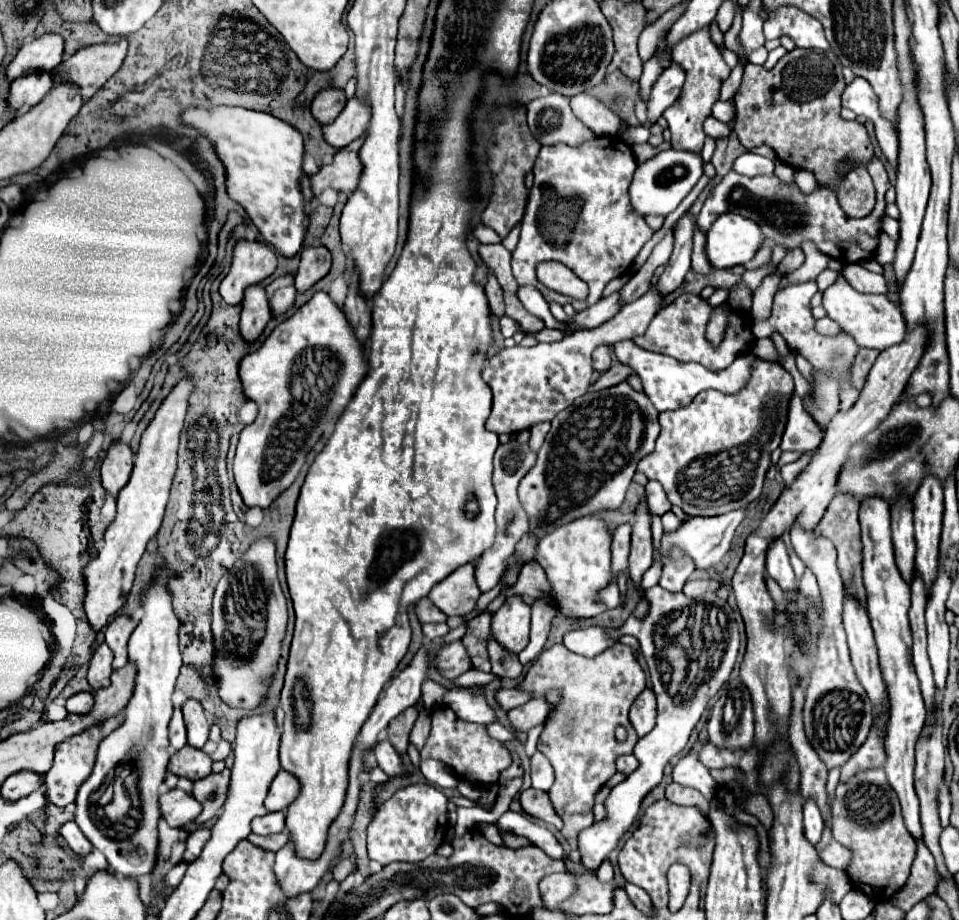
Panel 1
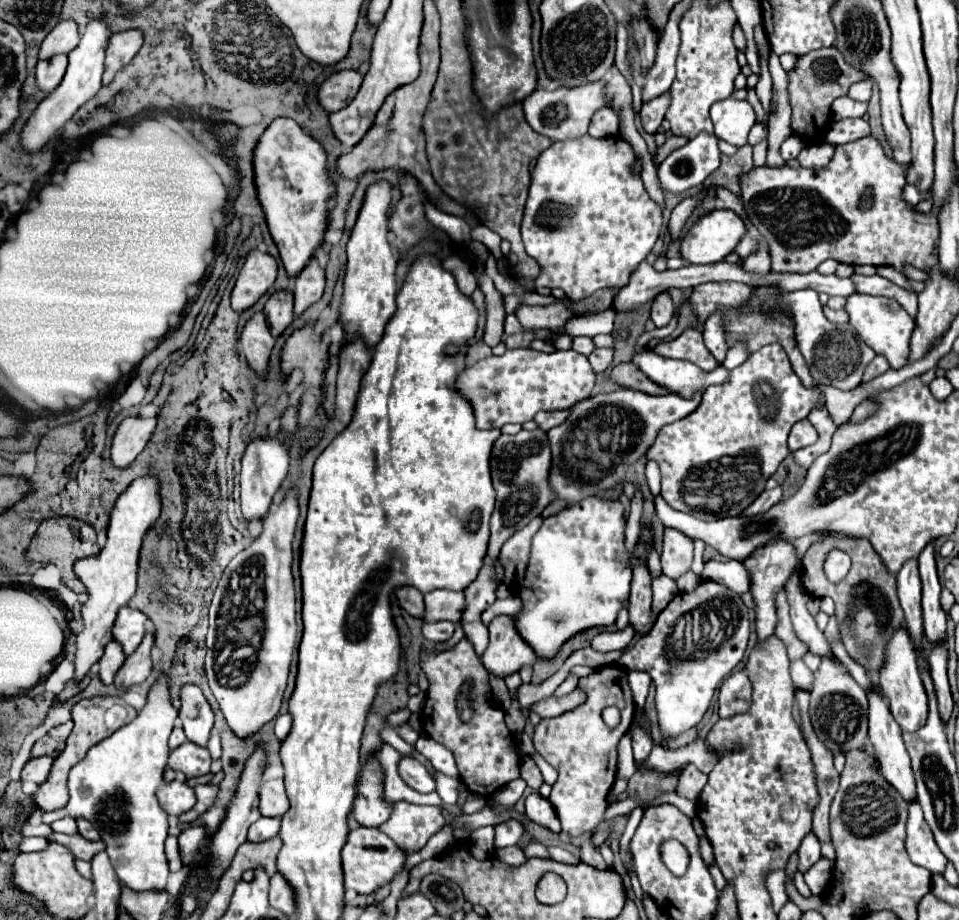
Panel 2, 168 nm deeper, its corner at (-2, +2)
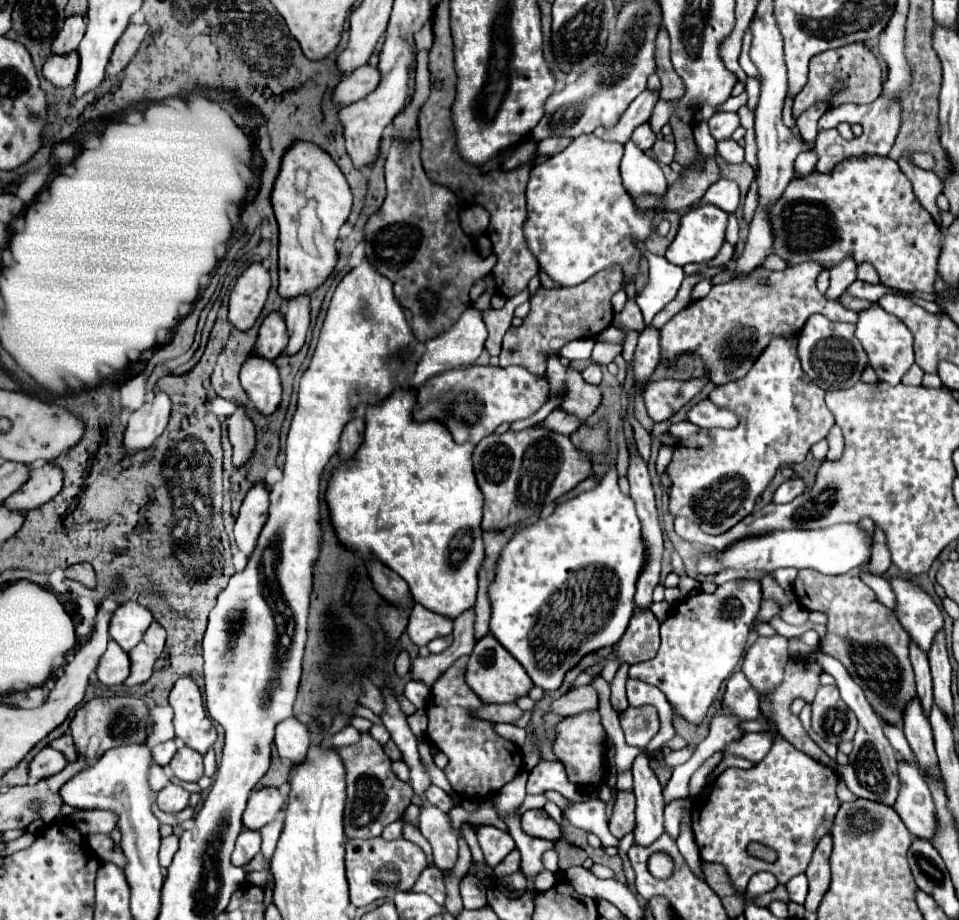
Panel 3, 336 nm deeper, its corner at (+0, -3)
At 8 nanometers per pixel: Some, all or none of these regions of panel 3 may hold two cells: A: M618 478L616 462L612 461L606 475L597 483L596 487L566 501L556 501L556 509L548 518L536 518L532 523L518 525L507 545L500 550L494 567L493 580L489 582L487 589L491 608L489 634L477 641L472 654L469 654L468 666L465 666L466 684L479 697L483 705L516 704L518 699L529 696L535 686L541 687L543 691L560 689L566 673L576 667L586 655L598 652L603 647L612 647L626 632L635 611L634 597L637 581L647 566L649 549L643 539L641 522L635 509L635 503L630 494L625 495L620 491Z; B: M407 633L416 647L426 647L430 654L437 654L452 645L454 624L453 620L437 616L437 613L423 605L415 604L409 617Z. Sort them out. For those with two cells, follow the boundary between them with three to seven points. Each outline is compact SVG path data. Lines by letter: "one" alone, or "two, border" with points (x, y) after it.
A: two, border (489, 634), (524, 669), (534, 686)
B: two, border (453, 634), (450, 633), (436, 637), (425, 646)

